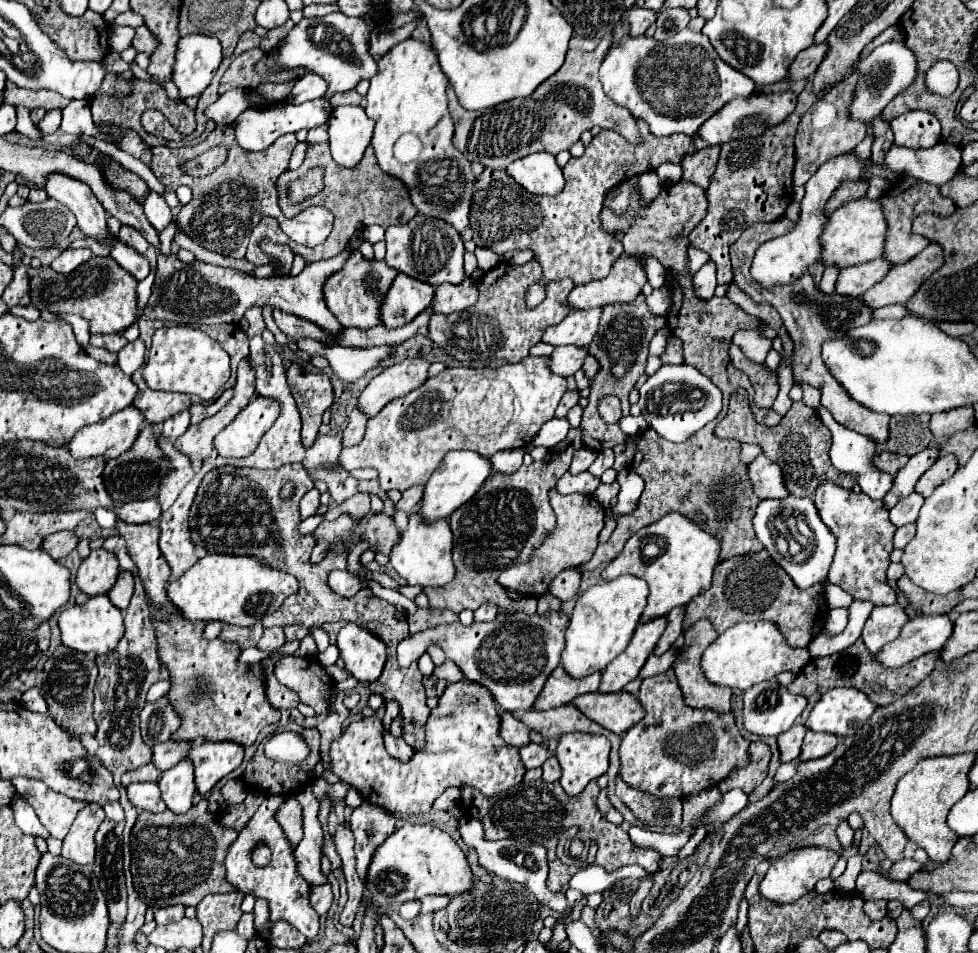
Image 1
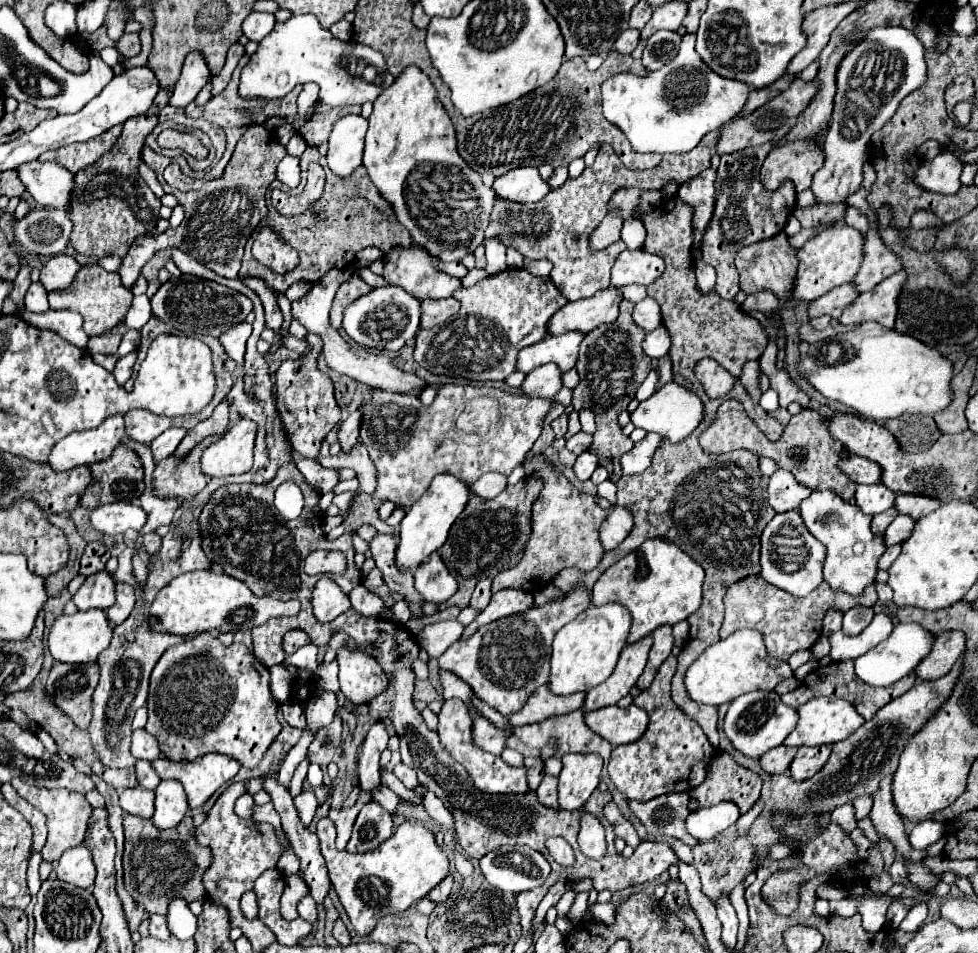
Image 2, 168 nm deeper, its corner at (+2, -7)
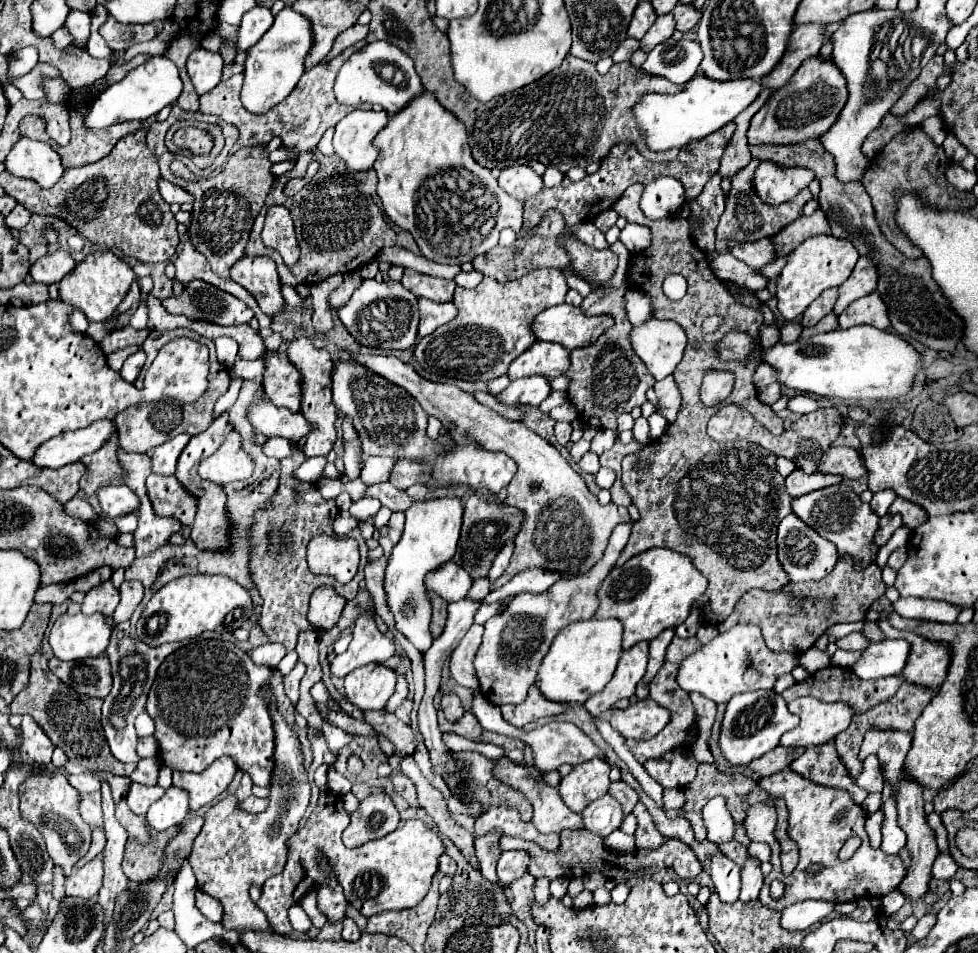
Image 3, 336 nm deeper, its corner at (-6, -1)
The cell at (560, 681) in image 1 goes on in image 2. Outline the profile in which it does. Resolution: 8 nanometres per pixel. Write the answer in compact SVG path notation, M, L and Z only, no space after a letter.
M540 686L538 690L534 690L534 694L528 698L528 702L524 704L522 710L508 716L508 722L514 728L526 726L532 722L542 722L550 716L574 712L576 708L582 708L582 704L584 704L584 694L556 696L548 690L548 686Z

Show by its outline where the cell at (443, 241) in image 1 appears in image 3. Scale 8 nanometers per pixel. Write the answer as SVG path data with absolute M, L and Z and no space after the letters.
M406 268L404 276L402 276L402 286L408 288L410 292L414 292L416 296L424 296L424 298L430 298L434 302L448 302L454 296L456 282L426 276L426 274L420 274L416 270Z

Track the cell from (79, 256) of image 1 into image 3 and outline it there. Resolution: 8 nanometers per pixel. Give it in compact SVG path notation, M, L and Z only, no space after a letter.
M54 250L52 254L46 254L36 264L32 264L30 274L34 282L56 284L74 268L76 268L76 260L66 250Z

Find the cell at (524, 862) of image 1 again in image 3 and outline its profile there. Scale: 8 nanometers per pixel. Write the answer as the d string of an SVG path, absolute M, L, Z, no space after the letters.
M508 850L502 852L498 860L498 880L504 884L512 884L514 880L520 880L528 872L532 856L526 850Z

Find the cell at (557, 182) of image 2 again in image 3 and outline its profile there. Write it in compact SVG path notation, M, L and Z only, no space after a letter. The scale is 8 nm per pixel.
M548 166L546 172L544 172L544 176L542 176L542 180L544 180L546 186L558 186L558 184L562 184L564 176L566 176L566 174L560 172L556 166Z

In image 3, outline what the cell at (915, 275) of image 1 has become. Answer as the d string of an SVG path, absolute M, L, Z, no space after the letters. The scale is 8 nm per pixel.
M878 292L858 298L858 302L850 304L838 316L838 320L840 320L842 328L850 328L854 324L874 324L876 328L888 330L892 326L890 318L888 318L888 306L884 304L884 300Z

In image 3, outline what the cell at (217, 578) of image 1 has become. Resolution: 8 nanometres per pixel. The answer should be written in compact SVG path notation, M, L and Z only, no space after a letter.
M186 574L168 584L164 584L146 604L136 628L138 638L146 640L150 646L164 642L196 638L206 630L214 632L234 632L252 616L252 600L246 588L228 576L208 576L208 574Z

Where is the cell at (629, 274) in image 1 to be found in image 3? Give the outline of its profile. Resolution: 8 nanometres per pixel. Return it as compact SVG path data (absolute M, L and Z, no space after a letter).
M560 304L546 308L534 320L534 334L538 340L558 342L570 350L578 346L592 344L604 330L614 326L614 318L608 316L588 316L580 306Z

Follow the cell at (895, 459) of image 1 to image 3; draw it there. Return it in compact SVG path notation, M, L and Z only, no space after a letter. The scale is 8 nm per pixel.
M832 446L826 450L826 456L822 458L820 472L840 474L846 478L860 478L866 474L866 466L864 466L864 460L858 450L846 448L846 446L842 446L842 448Z

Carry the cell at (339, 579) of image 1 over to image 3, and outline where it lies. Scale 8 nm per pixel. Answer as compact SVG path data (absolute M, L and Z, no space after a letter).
M332 586L316 588L310 598L310 610L308 610L310 622L320 626L322 630L330 630L342 616L344 606L346 600Z

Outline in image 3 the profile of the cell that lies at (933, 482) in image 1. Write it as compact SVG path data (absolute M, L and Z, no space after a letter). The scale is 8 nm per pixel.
M896 498L894 500L894 504L890 506L890 512L892 514L902 514L902 518L904 518L904 524L908 526L908 528L918 528L918 524L922 524L922 522L926 522L926 518L928 518L928 512L922 508L922 506L918 506L918 504L914 504L914 502L910 502L910 500L906 500L906 498Z

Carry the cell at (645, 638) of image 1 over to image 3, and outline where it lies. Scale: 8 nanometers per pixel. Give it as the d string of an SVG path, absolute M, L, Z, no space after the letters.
M638 642L622 654L616 672L612 680L604 686L604 690L596 692L586 700L588 712L594 716L602 716L618 700L634 696L636 684L644 676L646 666L648 666L648 642Z

